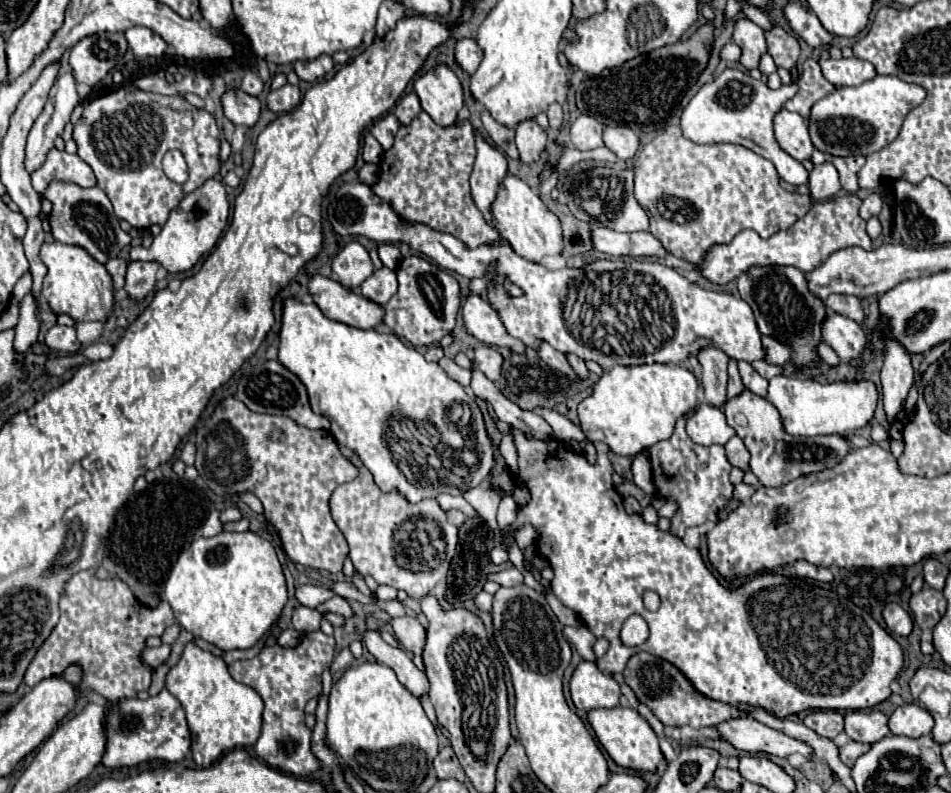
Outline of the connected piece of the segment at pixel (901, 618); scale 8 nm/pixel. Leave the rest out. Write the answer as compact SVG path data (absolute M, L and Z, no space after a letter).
M888 603L884 607L884 621L886 621L886 627L892 635L904 635L908 637L912 633L912 617L908 611L904 611L898 603Z

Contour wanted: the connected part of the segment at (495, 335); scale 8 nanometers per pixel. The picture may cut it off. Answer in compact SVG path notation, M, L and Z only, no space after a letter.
M470 295L462 307L462 315L464 315L464 323L468 331L476 339L488 345L510 347L516 353L524 353L524 345L518 339L510 337L510 333L506 333L506 327L502 325L498 313L482 297Z

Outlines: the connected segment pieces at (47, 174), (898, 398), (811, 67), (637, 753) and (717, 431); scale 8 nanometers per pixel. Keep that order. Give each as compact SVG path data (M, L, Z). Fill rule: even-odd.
M50 149L44 165L40 169L32 171L30 176L31 183L38 193L44 193L52 181L76 183L80 187L96 185L96 177L94 177L92 169L78 155L70 155L70 153L58 151L58 149Z
M892 339L886 341L884 367L880 379L882 379L882 401L886 419L890 425L894 425L898 413L906 403L908 391L914 383L914 369L910 365L910 357L906 357L906 351Z
M806 59L802 73L798 77L798 93L784 105L788 111L800 113L804 119L810 119L810 109L822 97L834 93L836 87L822 75L816 59Z
M630 707L592 709L588 713L588 721L598 741L602 743L602 747L614 759L616 765L622 765L626 769L636 769L636 771L656 771L662 765L664 757L658 747L658 737L636 709L630 709Z
M710 403L698 405L696 413L686 423L686 431L698 445L726 445L736 435L736 431L726 423L722 409L712 407Z

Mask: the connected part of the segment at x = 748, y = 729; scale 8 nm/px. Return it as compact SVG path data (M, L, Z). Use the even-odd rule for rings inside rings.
M736 717L714 727L720 737L732 743L736 749L744 749L750 753L772 753L778 757L788 757L792 753L800 753L804 757L812 757L812 747L788 737L782 731L776 731L752 717Z

